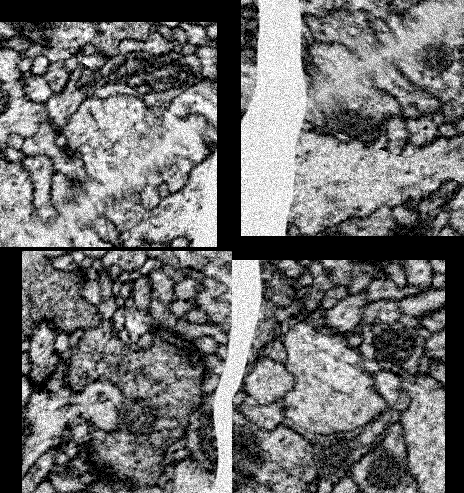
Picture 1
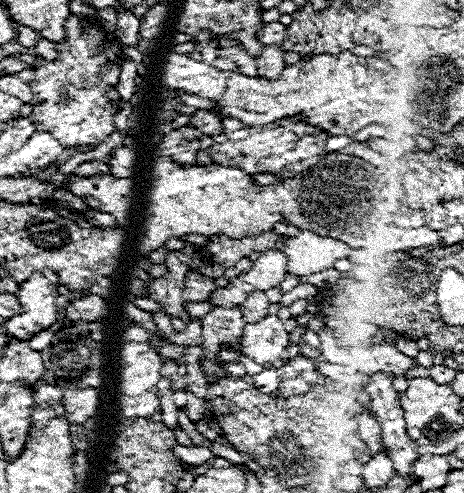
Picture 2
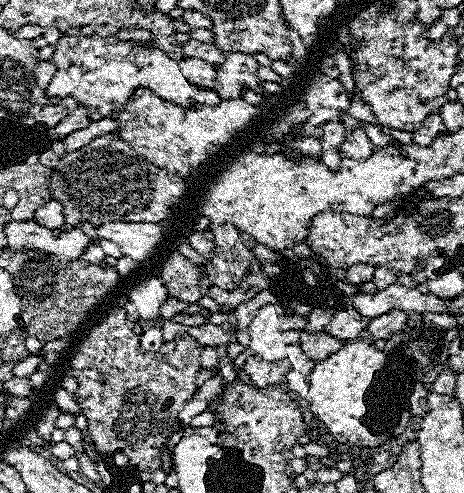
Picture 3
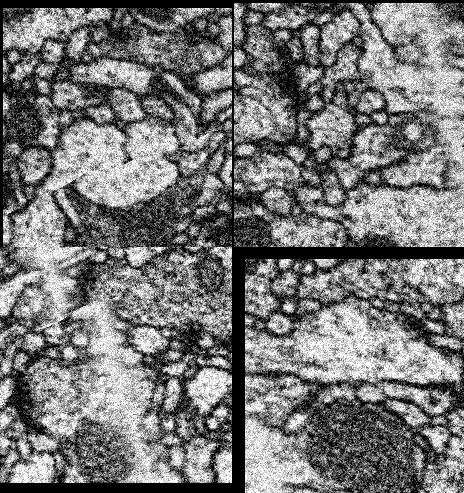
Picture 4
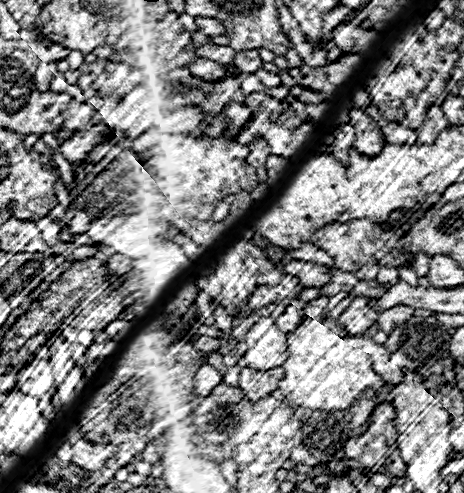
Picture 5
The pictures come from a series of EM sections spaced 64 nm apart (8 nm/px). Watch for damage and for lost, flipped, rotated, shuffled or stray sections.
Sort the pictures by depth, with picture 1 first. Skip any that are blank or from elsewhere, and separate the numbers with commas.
1, 5, 3, 2, 4

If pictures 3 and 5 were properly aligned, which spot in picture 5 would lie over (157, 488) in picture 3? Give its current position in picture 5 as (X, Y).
(145, 482)

